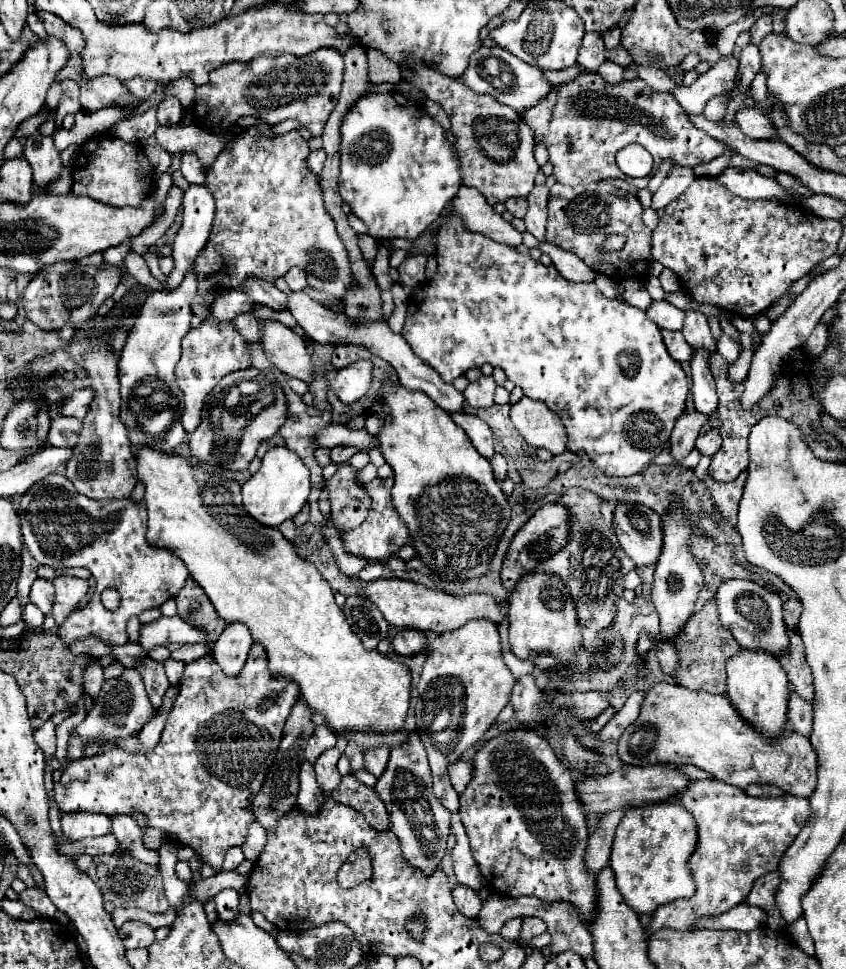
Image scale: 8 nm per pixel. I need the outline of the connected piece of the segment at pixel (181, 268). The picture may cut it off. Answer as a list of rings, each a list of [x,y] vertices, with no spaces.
[[[190,185],[184,191],[182,209],[184,221],[172,245],[172,257],[176,265],[174,271],[168,275],[168,289],[178,287],[178,283],[184,279],[184,273],[192,267],[194,259],[206,245],[214,219],[214,197],[206,189],[206,185]]]

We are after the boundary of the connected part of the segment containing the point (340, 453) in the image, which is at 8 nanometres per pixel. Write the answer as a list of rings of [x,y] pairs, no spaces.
[[[334,447],[334,449],[330,451],[330,459],[332,459],[332,463],[342,465],[342,463],[346,463],[354,453],[358,453],[358,451],[354,451],[354,447]]]

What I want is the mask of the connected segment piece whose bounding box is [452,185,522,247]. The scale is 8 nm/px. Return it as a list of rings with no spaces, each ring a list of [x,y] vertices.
[[[462,185],[452,201],[452,213],[462,219],[464,227],[470,231],[478,231],[498,243],[518,247],[522,243],[522,235],[498,215],[492,205],[478,193],[478,189]]]

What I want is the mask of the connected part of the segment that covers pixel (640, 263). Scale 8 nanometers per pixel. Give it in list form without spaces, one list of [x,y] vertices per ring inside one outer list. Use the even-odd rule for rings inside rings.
[[[592,181],[590,185],[568,187],[554,183],[548,197],[548,225],[546,241],[554,243],[566,251],[576,253],[590,269],[596,273],[626,279],[626,277],[646,277],[650,257],[650,237],[652,229],[642,223],[642,203],[636,195],[622,193],[608,181]],[[608,235],[624,235],[626,245],[620,251],[602,249]]]

